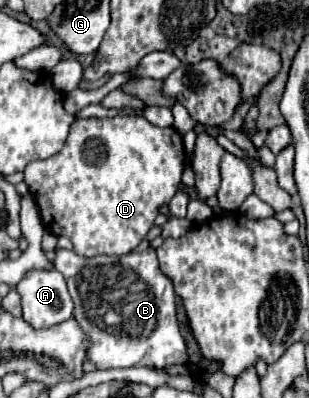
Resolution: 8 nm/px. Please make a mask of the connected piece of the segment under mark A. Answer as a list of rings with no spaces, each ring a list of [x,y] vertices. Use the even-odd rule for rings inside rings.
[[[29,271],[17,285],[21,295],[23,319],[33,327],[51,327],[59,321],[71,319],[73,301],[65,279],[59,271]]]

